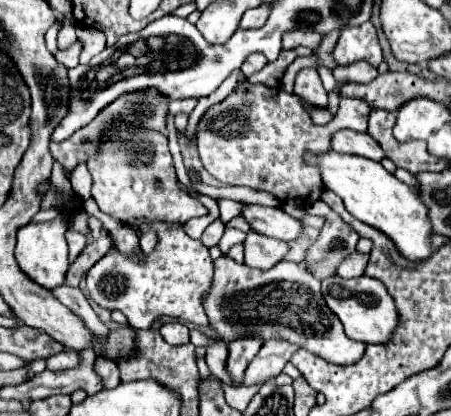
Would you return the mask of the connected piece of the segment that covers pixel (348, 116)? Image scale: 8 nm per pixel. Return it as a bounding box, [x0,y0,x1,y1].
[196,82,370,204]

